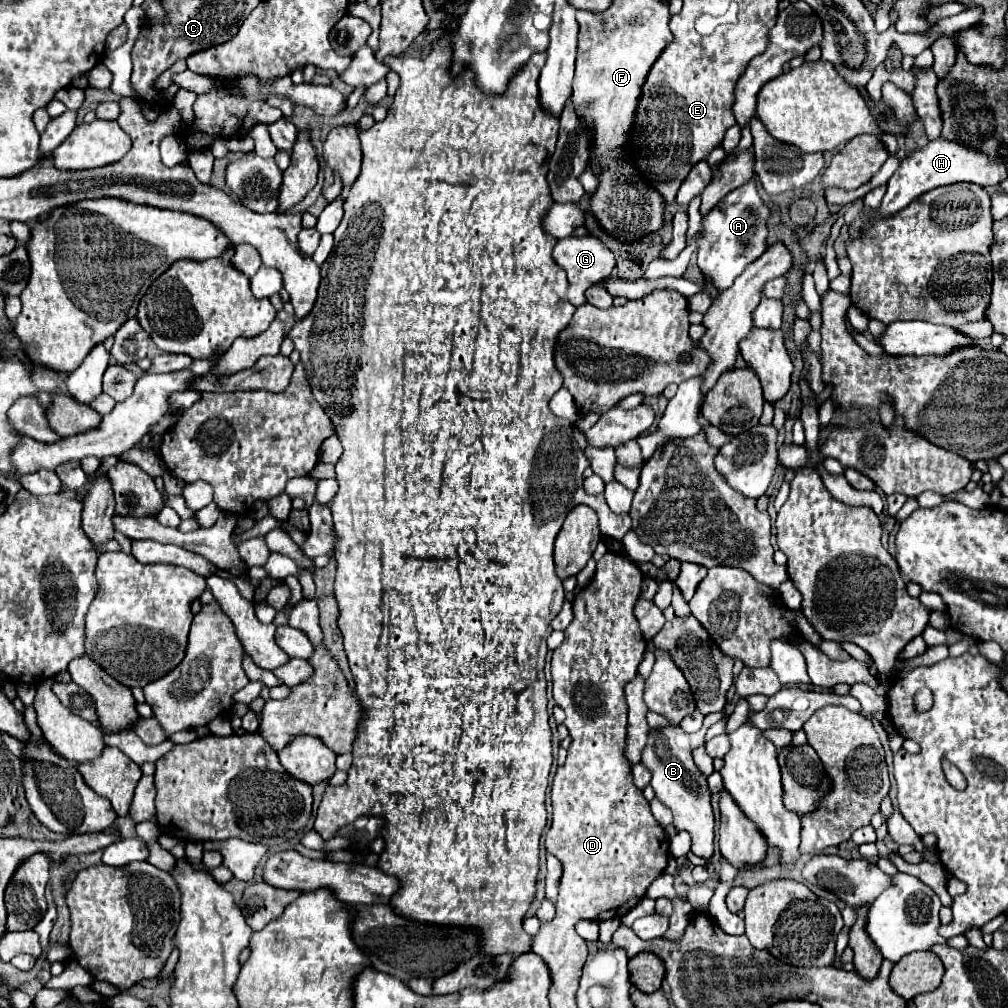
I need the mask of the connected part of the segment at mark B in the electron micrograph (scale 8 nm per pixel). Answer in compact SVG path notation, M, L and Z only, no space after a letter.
M726 711L708 714L704 717L702 730L696 734L686 734L680 726L670 726L662 730L652 730L648 744L642 752L642 764L646 764L652 770L652 788L656 796L672 810L674 822L672 826L682 832L686 830L692 836L692 852L706 860L708 870L712 872L714 866L710 866L710 858L714 854L714 814L712 814L712 794L708 788L706 776L698 770L698 766L692 760L692 750L698 746L704 746L705 735L713 724L727 716Z

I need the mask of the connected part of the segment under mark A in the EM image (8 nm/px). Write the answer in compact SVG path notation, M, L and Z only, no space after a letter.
M756 180L728 194L708 216L702 220L702 236L698 240L698 268L718 288L728 290L740 272L766 250L766 220L770 210L758 196Z

